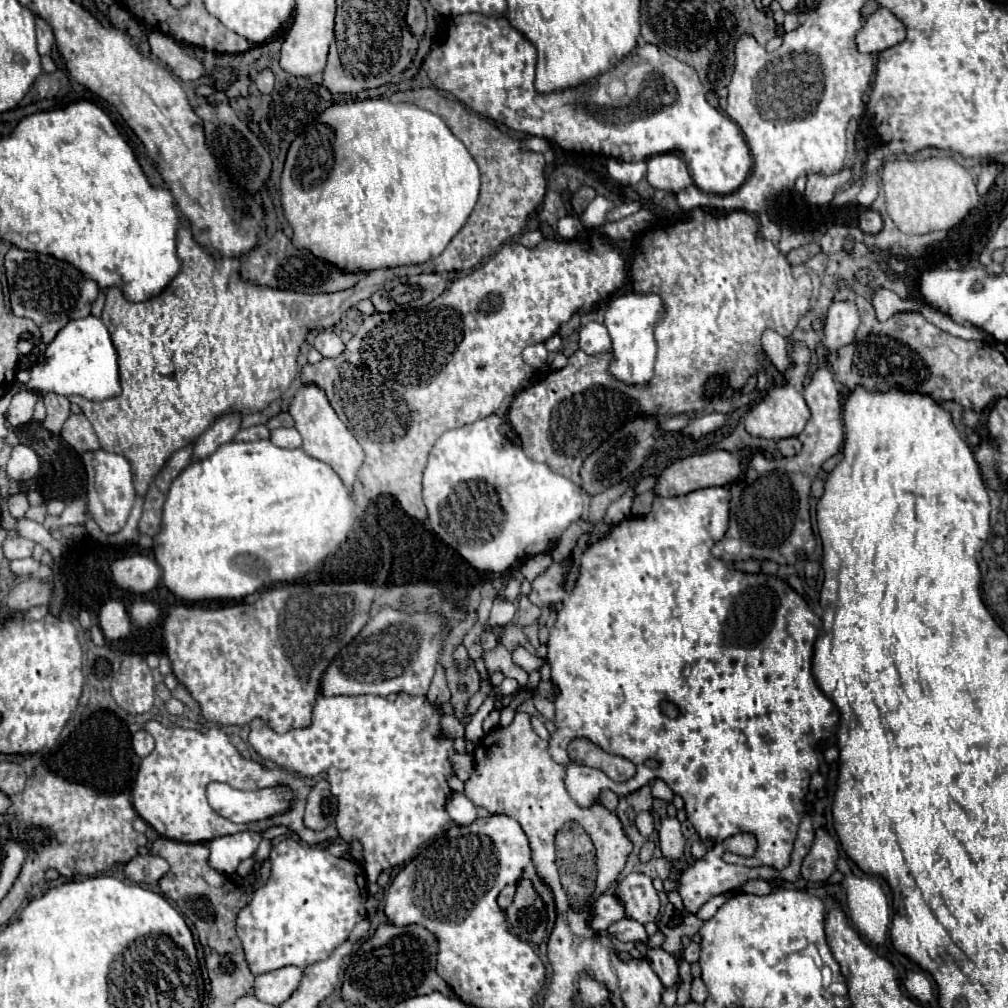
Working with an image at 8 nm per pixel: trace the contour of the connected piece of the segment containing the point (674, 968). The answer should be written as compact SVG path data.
M650 949L646 957L648 957L652 969L656 971L656 975L660 977L660 981L664 983L664 987L670 987L678 981L678 965L676 965L674 957L668 951Z

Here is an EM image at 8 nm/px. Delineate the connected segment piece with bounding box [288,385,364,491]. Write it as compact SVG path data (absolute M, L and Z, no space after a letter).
M302 385L296 395L292 397L292 403L288 407L288 413L296 421L296 429L302 435L302 451L318 461L328 463L342 483L354 491L356 479L358 479L358 469L364 463L364 451L360 443L354 439L354 435L348 431L348 427L338 419L334 409L330 407L324 391L316 385Z

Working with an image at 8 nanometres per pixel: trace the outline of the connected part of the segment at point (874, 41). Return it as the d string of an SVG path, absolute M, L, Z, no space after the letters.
M880 7L872 13L862 31L856 35L856 45L860 53L882 53L906 39L906 25L888 9Z

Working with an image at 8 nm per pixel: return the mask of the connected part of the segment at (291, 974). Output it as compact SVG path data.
M294 965L282 967L278 971L270 971L266 975L258 975L254 981L256 997L262 999L264 1003L278 1007L300 987L302 977L304 977L304 969Z

